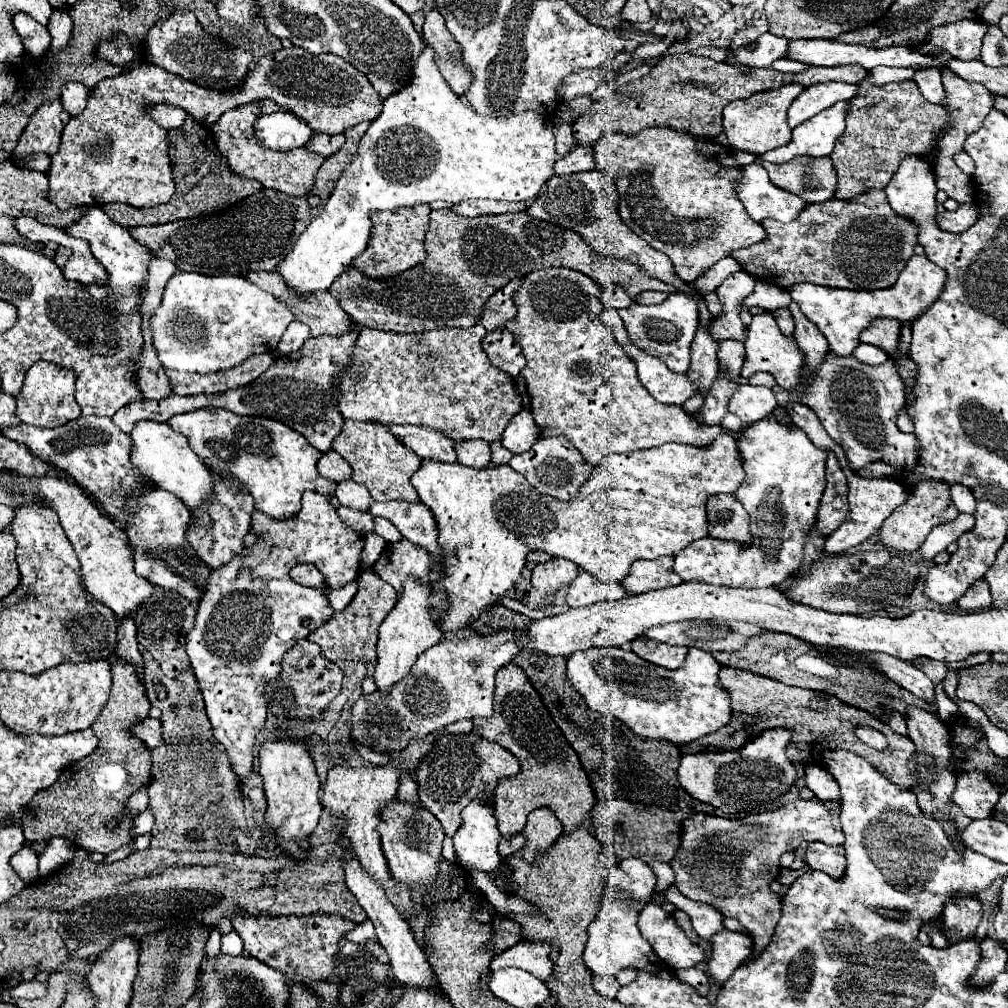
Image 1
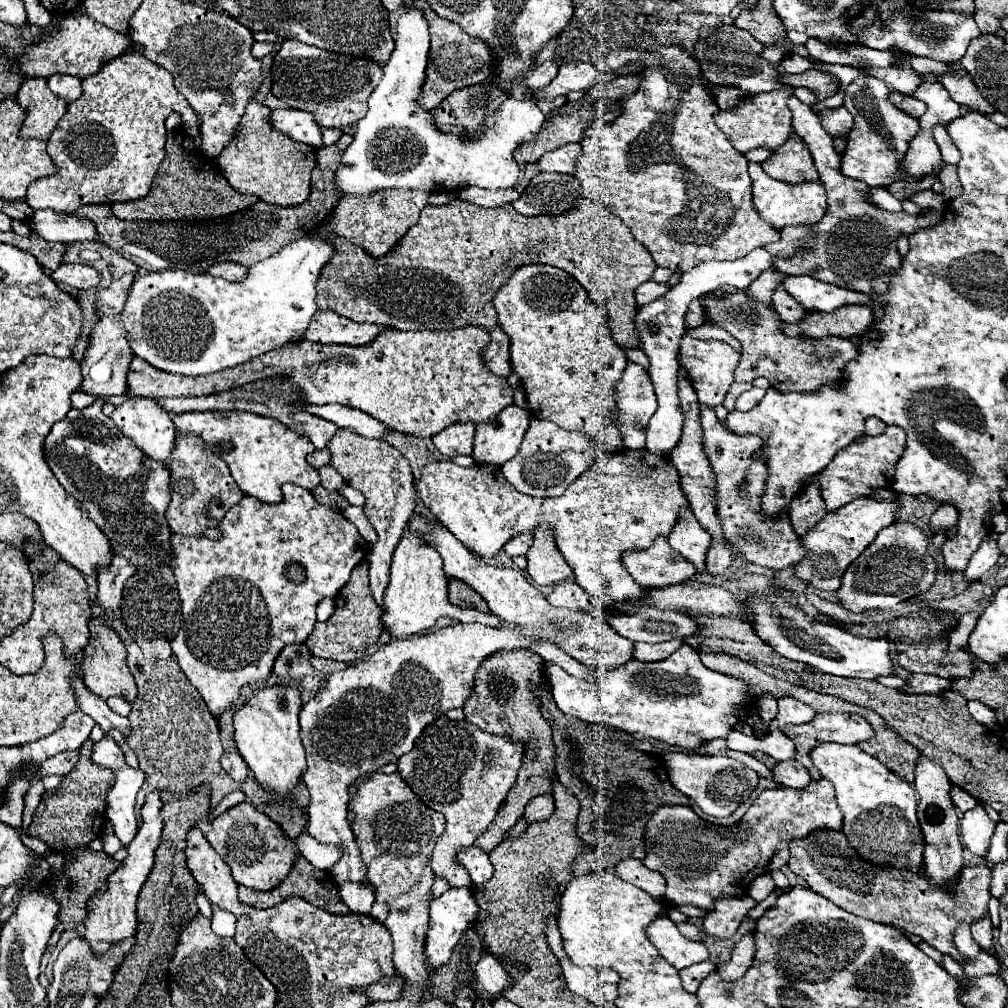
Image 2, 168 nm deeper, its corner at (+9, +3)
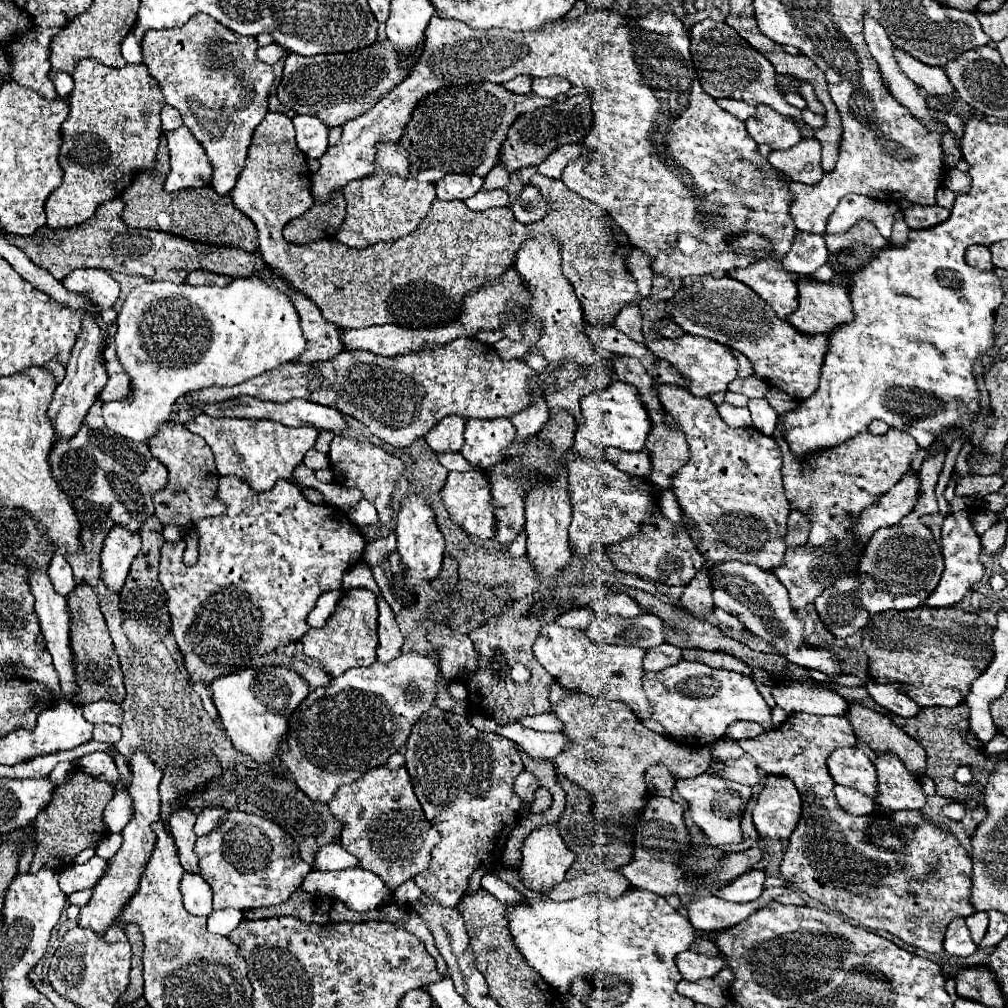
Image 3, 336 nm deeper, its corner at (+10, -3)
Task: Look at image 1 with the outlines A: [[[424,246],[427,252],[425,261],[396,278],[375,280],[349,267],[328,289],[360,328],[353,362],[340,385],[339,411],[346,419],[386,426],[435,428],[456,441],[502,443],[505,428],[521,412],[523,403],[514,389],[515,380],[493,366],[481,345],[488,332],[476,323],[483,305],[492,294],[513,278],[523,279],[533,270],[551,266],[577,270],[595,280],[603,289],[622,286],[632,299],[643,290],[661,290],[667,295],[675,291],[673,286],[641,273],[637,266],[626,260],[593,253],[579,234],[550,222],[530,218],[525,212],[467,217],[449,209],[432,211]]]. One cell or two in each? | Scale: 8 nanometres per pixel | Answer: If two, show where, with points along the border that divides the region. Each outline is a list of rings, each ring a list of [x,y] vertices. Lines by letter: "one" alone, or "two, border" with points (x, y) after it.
A: two, border (476, 324), (468, 327), (436, 328), (421, 333), (405, 333), (366, 326), (360, 328)

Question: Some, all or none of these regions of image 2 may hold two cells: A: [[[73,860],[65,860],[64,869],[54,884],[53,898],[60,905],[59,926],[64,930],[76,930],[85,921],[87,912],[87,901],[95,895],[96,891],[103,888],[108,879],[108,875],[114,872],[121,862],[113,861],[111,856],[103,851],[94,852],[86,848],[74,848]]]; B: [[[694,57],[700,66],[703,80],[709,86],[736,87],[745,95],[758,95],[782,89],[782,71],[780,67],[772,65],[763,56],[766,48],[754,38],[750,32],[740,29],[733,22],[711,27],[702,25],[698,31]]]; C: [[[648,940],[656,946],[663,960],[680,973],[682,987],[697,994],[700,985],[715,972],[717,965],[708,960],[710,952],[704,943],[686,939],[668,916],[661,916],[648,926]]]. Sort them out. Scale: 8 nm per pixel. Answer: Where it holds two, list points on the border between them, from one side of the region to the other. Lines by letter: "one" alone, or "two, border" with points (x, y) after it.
A: one
B: one
C: two, border (707, 960), (686, 966), (678, 971)

